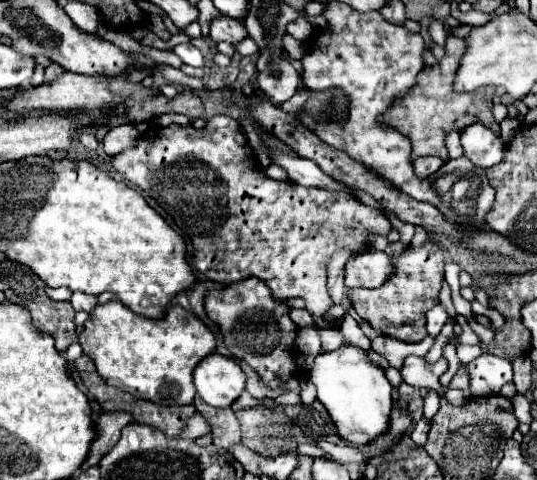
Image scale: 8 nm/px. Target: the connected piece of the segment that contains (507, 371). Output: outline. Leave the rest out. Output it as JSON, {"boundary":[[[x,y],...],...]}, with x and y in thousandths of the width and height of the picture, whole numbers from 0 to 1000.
{"boundary":[[[896,740],[881,748],[873,760],[877,781],[877,823],[881,827],[911,827],[929,823],[929,810],[940,798],[952,798],[955,769],[944,748],[922,740]]]}

